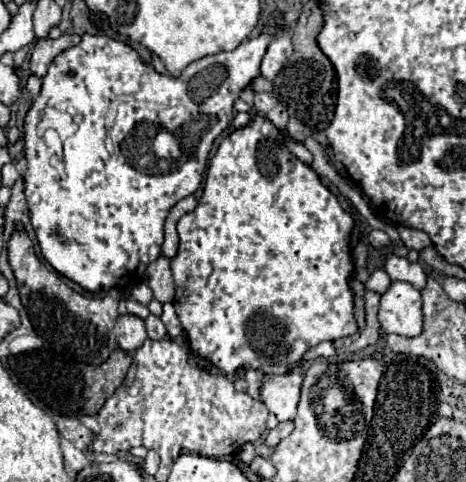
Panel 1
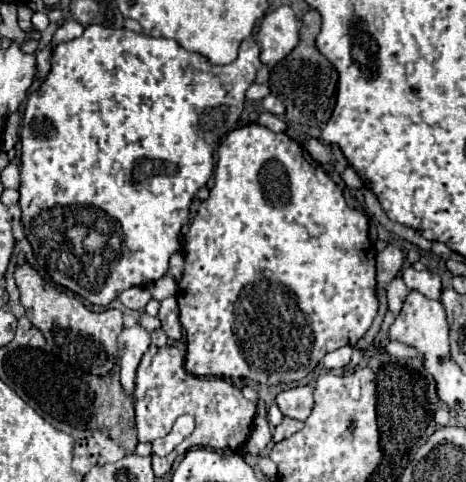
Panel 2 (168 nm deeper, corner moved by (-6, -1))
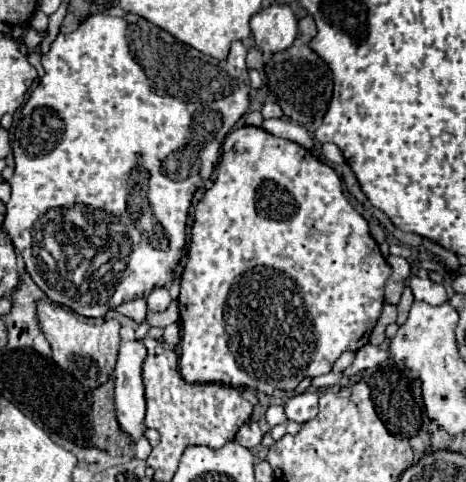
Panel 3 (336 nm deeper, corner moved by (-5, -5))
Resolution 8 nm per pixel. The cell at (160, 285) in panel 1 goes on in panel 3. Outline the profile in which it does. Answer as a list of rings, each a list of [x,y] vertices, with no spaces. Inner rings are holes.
[[[155,288],[149,296],[147,296],[147,306],[153,312],[163,312],[167,310],[167,306],[171,304],[171,296],[167,288]]]

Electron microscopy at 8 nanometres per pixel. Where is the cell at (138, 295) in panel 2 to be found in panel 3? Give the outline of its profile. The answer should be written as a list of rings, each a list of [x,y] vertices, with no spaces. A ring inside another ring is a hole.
[[[131,300],[131,302],[117,306],[117,312],[123,316],[129,316],[137,324],[141,324],[147,318],[147,304],[145,304],[145,300]]]

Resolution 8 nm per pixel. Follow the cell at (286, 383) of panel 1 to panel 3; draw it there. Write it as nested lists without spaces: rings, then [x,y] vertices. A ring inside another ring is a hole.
[[[303,392],[297,396],[291,396],[285,404],[285,414],[289,420],[305,424],[307,420],[315,418],[319,412],[319,396],[315,392]]]

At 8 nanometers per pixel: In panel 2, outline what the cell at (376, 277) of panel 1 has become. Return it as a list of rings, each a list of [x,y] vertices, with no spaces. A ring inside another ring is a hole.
[[[398,274],[398,276],[386,286],[386,296],[388,296],[388,308],[390,308],[390,312],[394,312],[394,314],[400,312],[406,294],[408,294],[408,288],[406,288],[402,276]]]

